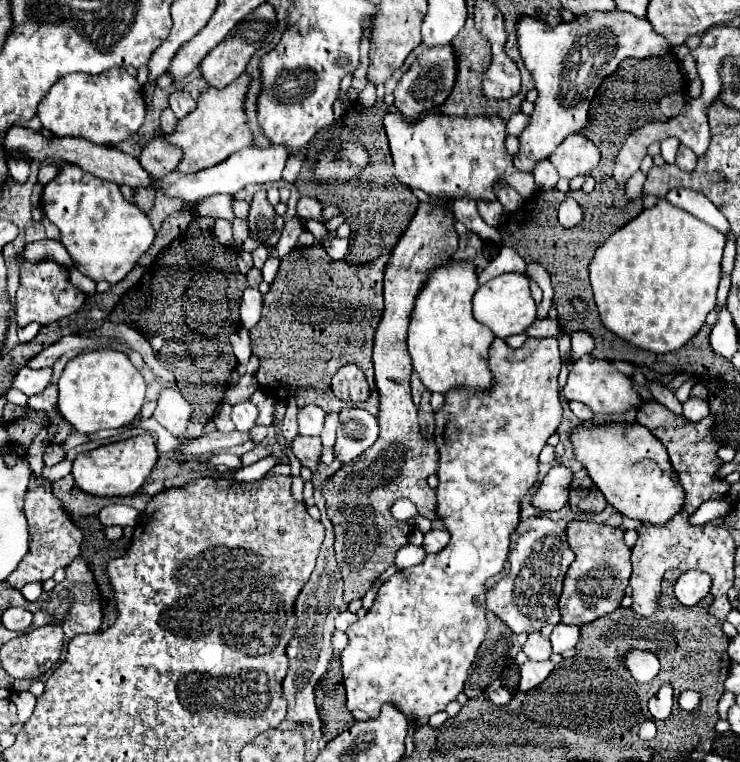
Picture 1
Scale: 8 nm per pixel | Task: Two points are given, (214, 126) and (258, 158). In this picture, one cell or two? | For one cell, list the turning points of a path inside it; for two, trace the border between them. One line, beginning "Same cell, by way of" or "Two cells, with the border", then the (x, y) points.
Two cells, with the border (175, 172), (181, 174), (198, 173), (198, 171), (223, 163), (228, 157), (246, 147), (253, 146)

